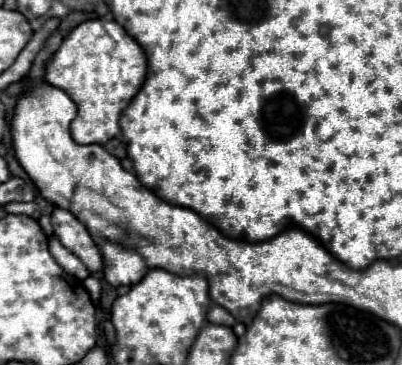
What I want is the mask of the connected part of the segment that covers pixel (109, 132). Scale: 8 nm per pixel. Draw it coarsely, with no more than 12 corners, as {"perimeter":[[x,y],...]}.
{"perimeter":[[113,19],[80,23],[44,81],[78,107],[72,137],[104,145],[146,79]]}

